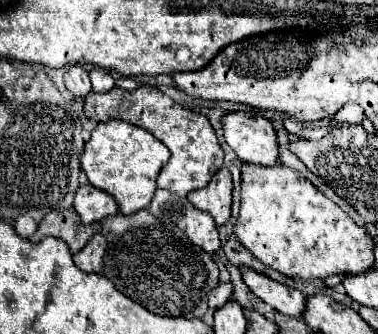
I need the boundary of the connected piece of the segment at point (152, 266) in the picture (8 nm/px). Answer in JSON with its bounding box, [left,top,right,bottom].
[100,210,218,316]

